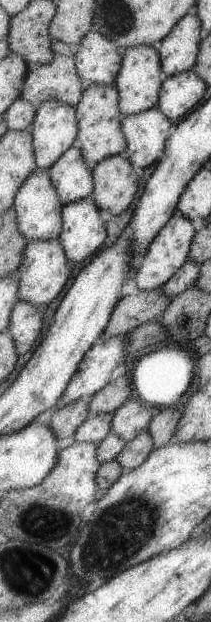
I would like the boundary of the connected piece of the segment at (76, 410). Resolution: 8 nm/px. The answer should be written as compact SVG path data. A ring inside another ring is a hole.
M81 400L70 404L58 407L52 414L49 427L56 433L59 439L67 439L91 417L90 404L88 400Z

